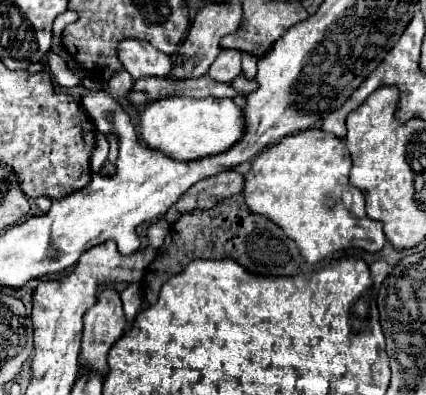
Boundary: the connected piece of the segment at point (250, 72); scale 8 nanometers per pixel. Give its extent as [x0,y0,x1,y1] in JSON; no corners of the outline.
[242,52,258,79]

